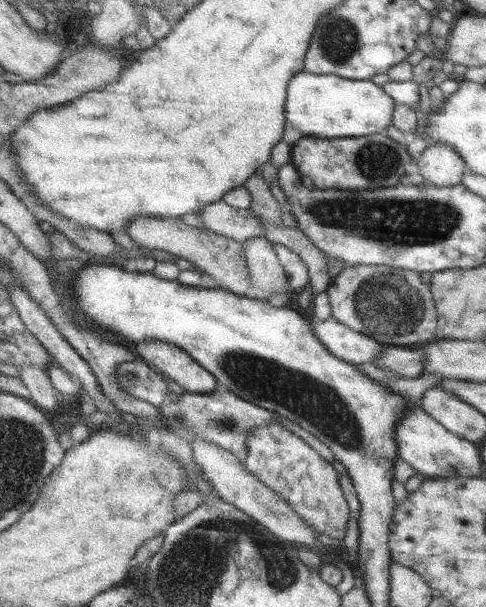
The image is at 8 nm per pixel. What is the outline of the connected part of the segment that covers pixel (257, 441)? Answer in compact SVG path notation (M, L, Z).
M272 423L260 425L250 437L249 469L257 474L269 487L278 491L289 503L321 533L331 539L347 537L351 504L343 489L339 471L313 449L293 425Z

